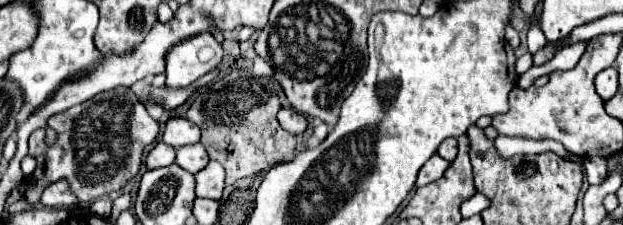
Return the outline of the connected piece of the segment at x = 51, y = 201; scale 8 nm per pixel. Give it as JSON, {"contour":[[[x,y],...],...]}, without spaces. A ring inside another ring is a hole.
{"contour":[[[60,181],[60,183],[44,189],[40,203],[45,207],[63,207],[69,203],[69,206],[76,209],[79,202],[76,197],[72,197],[72,193],[68,193],[68,183]]]}

